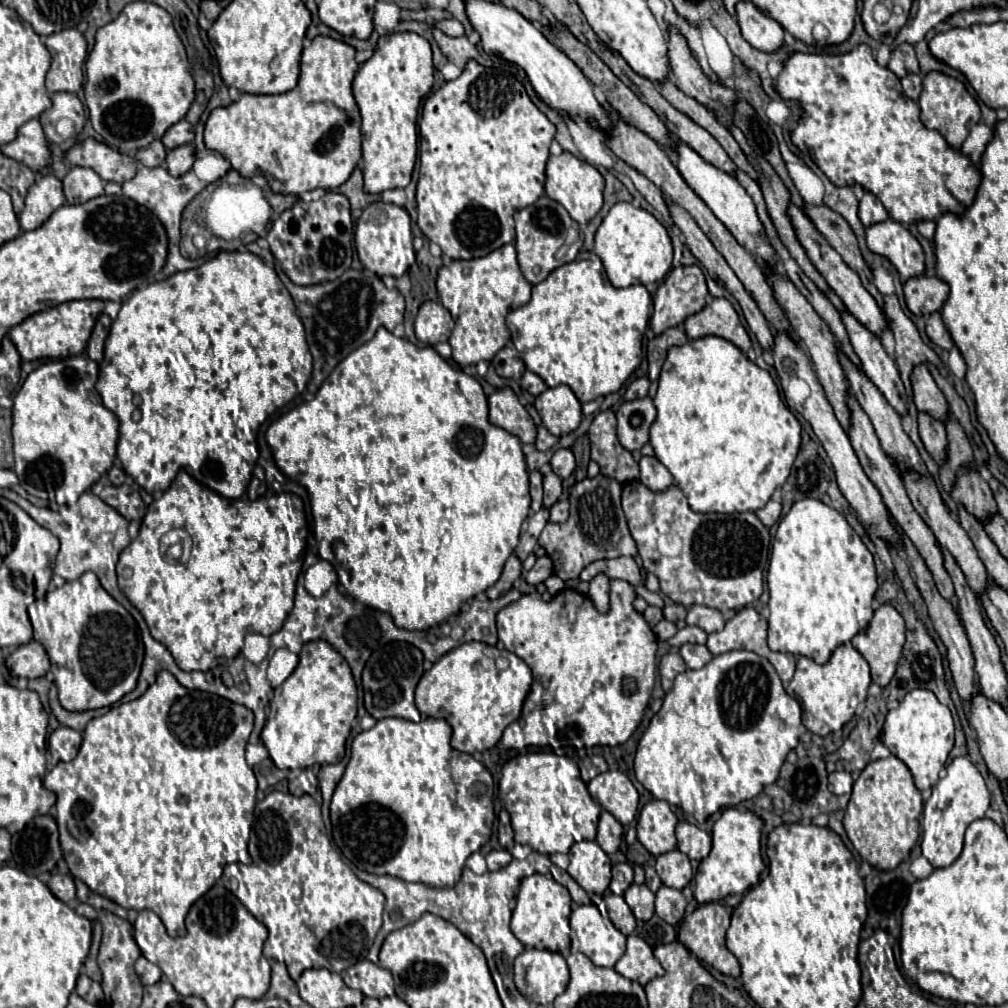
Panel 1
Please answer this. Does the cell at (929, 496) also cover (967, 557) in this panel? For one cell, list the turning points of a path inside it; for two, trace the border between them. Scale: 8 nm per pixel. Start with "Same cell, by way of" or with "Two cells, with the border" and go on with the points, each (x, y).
Same cell, by way of (963, 548)

